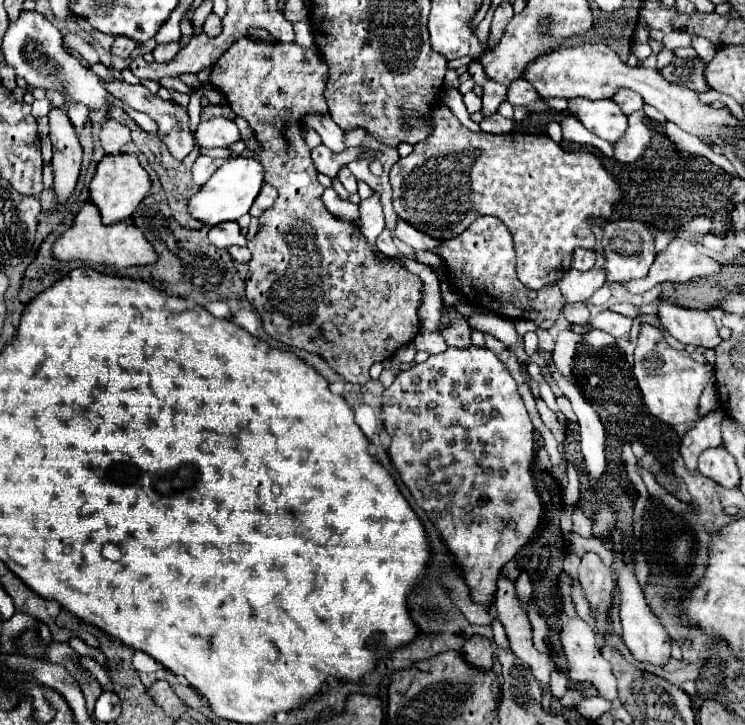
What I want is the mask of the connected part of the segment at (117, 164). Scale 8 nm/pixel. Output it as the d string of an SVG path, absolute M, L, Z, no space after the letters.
M105 154L95 168L95 174L89 186L89 198L99 208L103 224L111 224L111 222L131 218L131 212L149 194L149 190L151 190L149 174L143 170L135 154L117 154L117 156Z

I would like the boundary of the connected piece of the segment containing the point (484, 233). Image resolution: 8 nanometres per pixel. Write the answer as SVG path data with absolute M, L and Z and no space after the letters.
M481 216L469 224L469 228L453 236L451 240L443 240L439 250L433 250L447 268L447 282L455 292L465 296L467 302L485 308L497 316L509 320L531 320L537 328L549 330L553 328L559 312L565 304L565 298L557 284L543 286L541 290L525 288L515 276L515 250L511 242L509 230L495 216Z

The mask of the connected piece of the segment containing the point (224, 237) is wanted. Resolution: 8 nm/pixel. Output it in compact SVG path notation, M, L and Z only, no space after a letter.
M223 222L219 226L213 226L209 230L209 242L217 248L229 248L229 246L247 246L247 238L239 232L237 222Z

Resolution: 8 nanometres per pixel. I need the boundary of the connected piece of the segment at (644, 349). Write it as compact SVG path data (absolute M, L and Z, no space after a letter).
M643 324L639 332L633 374L643 394L643 404L665 424L685 424L699 420L699 396L703 388L715 380L713 370L707 364L697 364L685 350L671 348L663 334L649 324Z

